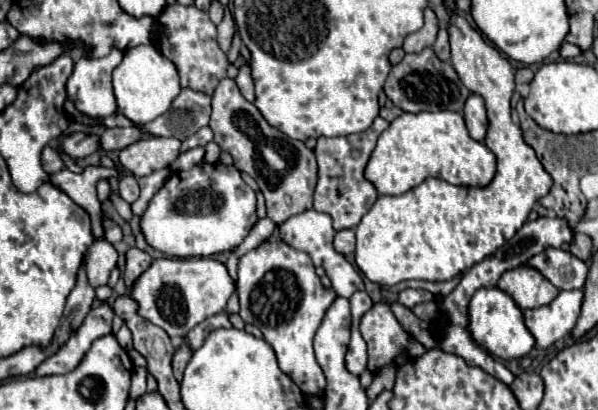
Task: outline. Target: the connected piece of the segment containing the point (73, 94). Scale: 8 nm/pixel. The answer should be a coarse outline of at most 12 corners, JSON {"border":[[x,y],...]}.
{"border":[[123,53],[75,59],[67,95],[81,113],[117,111],[111,73]]}

